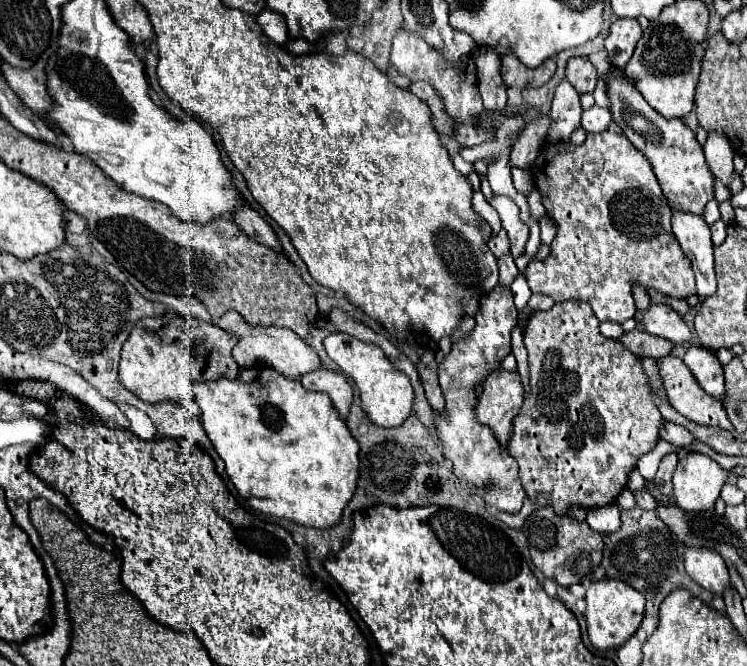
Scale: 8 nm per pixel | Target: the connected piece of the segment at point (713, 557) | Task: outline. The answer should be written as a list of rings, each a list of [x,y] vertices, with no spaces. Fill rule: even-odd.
[[[687,549],[685,551],[685,569],[701,587],[711,591],[713,595],[723,597],[729,585],[729,571],[719,553],[713,549]]]

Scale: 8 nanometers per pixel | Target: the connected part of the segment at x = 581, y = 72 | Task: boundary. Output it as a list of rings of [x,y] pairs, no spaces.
[[[573,57],[565,67],[565,79],[575,87],[577,93],[593,93],[597,73],[587,57]]]

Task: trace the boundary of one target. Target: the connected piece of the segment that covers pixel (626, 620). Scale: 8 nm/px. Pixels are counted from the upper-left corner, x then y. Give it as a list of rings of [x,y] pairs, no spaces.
[[[601,579],[597,583],[591,583],[587,589],[587,609],[585,609],[585,621],[587,621],[587,633],[589,641],[595,649],[619,649],[635,631],[639,629],[643,621],[643,609],[645,609],[645,597],[629,587],[623,581],[617,579]]]

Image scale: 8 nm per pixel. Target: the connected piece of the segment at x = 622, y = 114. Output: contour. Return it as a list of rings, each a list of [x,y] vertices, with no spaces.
[[[611,69],[607,83],[613,119],[629,137],[629,141],[649,159],[667,203],[677,211],[703,215],[707,201],[713,199],[715,177],[711,177],[711,169],[707,169],[703,147],[695,139],[695,133],[683,123],[683,119],[665,119],[663,115],[659,115],[641,97],[641,93],[637,93],[633,83],[629,83],[627,79],[623,81],[621,69]]]

